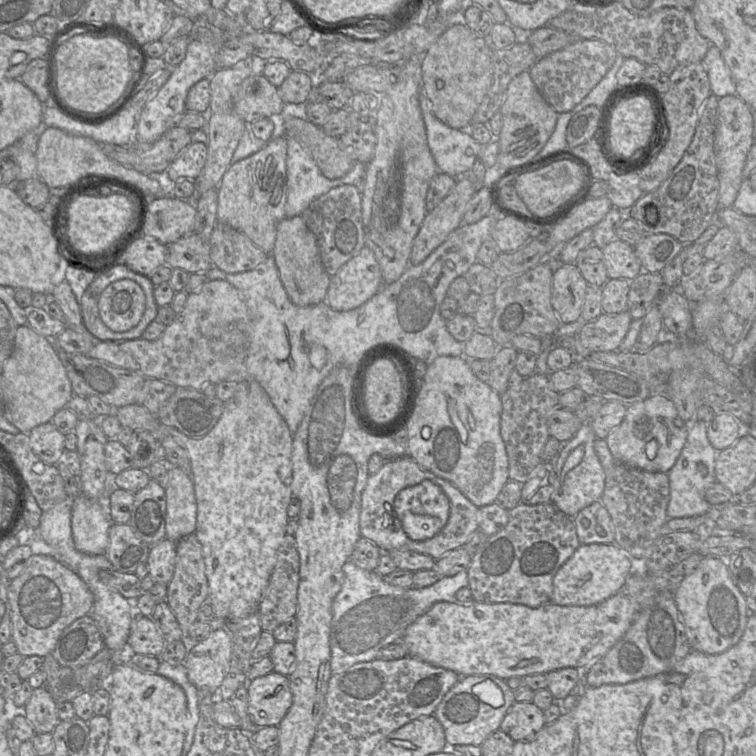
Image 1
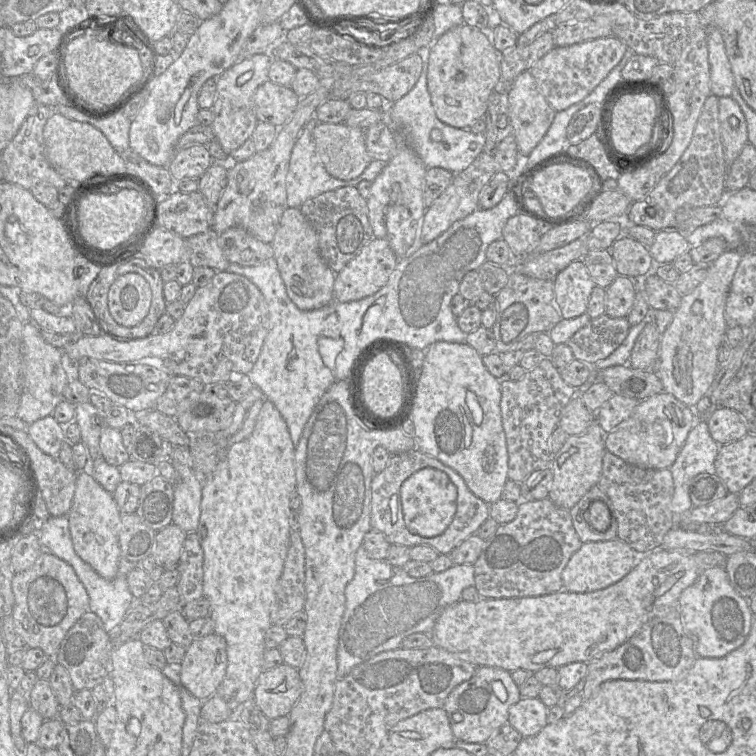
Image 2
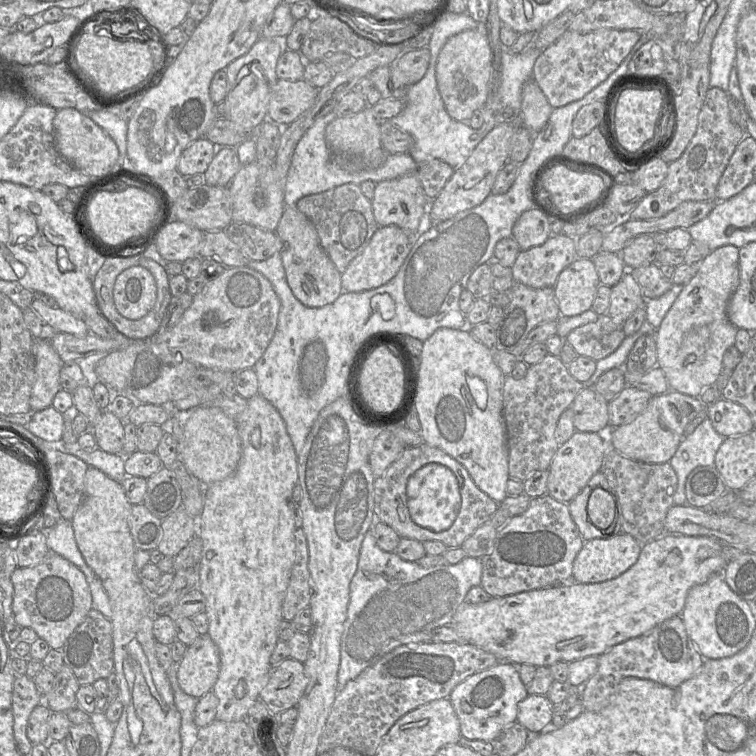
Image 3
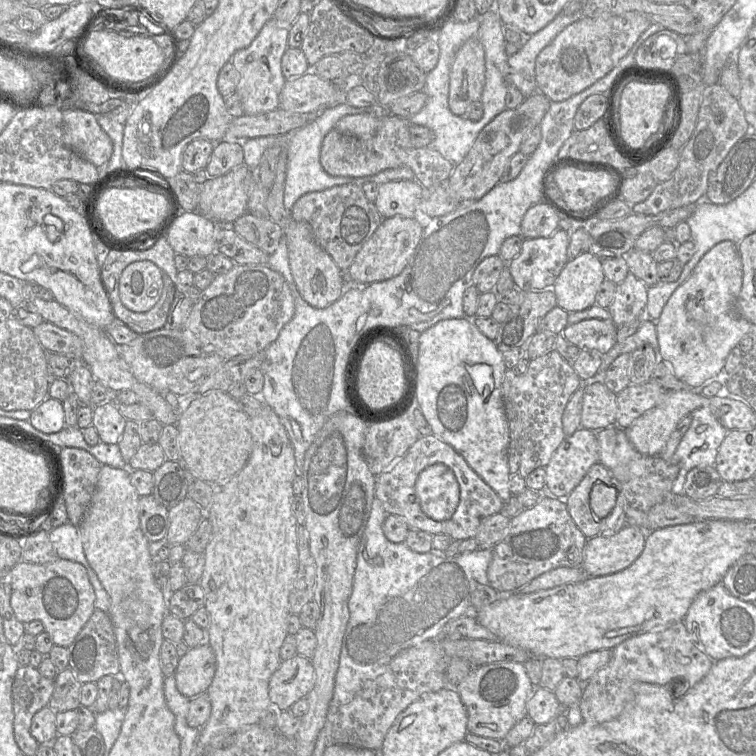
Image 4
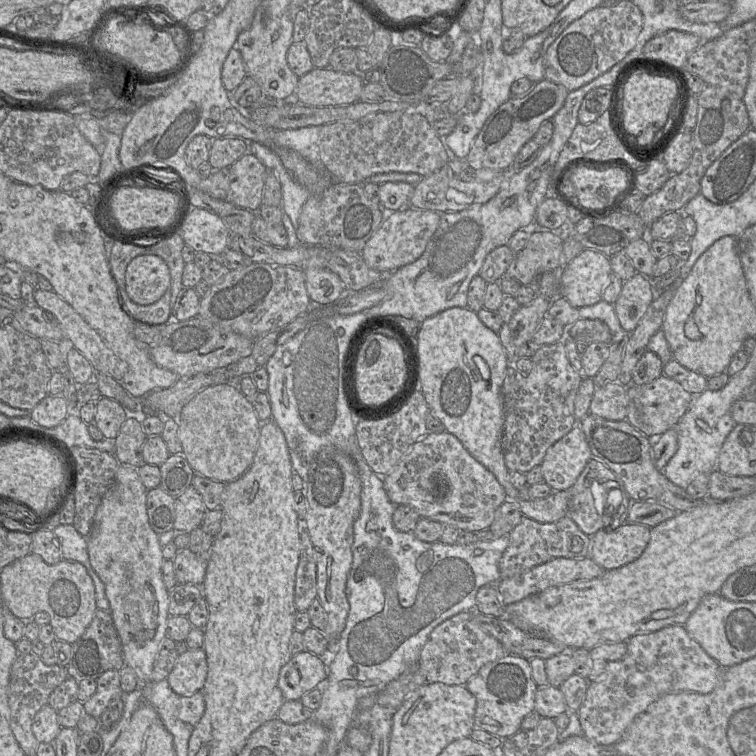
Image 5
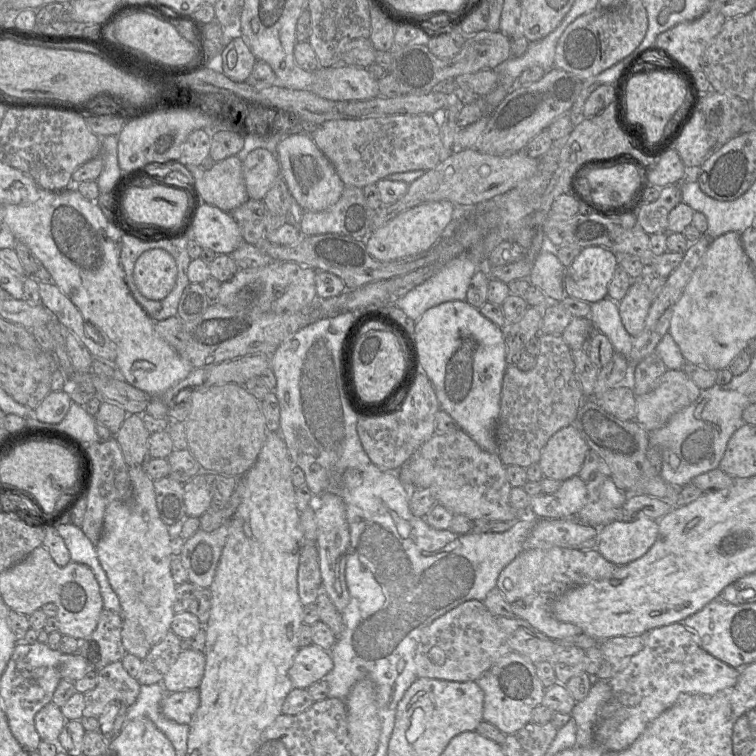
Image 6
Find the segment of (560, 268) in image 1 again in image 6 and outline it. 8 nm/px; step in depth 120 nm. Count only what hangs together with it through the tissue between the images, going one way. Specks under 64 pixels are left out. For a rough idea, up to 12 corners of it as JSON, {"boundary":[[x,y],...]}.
{"boundary":[[582,248],[566,267],[567,296],[594,303],[608,297],[619,255]]}

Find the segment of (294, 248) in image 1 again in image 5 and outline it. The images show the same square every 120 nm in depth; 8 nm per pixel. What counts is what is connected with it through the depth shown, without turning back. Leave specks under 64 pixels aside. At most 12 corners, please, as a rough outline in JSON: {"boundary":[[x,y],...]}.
{"boundary":[[307,268],[312,306],[330,306],[346,291],[329,269]]}

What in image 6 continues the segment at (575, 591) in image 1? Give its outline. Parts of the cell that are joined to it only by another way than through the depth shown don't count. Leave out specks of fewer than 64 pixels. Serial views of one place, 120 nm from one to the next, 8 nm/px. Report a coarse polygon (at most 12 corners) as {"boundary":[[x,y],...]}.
{"boundary":[[642,517],[599,528],[597,550],[624,566],[658,537]]}

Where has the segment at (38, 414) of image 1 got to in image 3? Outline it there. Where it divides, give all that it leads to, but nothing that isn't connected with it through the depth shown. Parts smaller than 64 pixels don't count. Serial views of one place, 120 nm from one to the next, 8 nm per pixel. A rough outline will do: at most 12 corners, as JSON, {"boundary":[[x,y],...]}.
{"boundary":[[35,339],[35,383],[29,403],[37,412],[62,389],[64,362],[50,341]]}

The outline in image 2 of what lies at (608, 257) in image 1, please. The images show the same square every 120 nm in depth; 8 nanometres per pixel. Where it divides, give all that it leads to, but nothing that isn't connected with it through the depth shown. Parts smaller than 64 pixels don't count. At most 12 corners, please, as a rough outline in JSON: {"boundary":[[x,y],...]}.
{"boundary":[[621,235],[610,251],[618,275],[642,280],[655,267],[649,248]]}

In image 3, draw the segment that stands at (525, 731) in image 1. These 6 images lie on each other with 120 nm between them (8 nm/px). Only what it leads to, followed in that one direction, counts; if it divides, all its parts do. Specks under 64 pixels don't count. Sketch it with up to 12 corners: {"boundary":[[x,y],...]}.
{"boundary":[[528,694],[518,704],[517,721],[531,735],[550,728],[553,703]]}

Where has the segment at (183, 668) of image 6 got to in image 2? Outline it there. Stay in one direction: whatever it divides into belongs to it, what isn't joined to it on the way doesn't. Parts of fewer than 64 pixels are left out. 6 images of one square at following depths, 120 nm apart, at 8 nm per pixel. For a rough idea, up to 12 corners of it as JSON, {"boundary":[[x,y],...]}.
{"boundary":[[194,639],[179,666],[199,700],[216,694],[227,668],[225,639]]}

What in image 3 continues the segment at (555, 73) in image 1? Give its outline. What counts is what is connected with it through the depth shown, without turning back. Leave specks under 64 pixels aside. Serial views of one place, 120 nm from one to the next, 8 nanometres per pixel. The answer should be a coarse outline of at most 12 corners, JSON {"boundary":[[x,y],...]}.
{"boundary":[[566,30],[533,79],[553,108],[580,100],[641,39]]}

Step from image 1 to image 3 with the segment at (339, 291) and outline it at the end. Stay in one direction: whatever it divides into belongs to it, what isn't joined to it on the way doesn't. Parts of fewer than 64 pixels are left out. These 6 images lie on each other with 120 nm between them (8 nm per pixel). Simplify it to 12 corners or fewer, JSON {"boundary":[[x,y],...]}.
{"boundary":[[396,225],[379,226],[341,275],[345,292],[389,282],[412,247]]}

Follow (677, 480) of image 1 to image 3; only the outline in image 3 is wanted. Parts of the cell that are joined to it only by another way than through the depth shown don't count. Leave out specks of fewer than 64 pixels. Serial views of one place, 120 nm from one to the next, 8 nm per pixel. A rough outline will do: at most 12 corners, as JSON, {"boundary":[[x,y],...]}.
{"boundary":[[708,417],[683,437],[669,461],[678,478],[675,505],[697,467],[714,465],[724,439]]}

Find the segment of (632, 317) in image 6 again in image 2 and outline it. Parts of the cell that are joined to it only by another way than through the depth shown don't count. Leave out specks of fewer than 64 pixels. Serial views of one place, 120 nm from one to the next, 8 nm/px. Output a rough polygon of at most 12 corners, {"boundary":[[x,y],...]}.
{"boundary":[[618,275],[606,288],[610,317],[627,317],[637,281]]}

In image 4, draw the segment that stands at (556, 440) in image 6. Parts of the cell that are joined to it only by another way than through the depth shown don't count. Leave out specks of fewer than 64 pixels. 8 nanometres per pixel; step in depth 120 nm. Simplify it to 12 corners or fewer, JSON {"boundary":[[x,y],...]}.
{"boundary":[[596,432],[566,436],[545,467],[565,499],[599,461]]}

